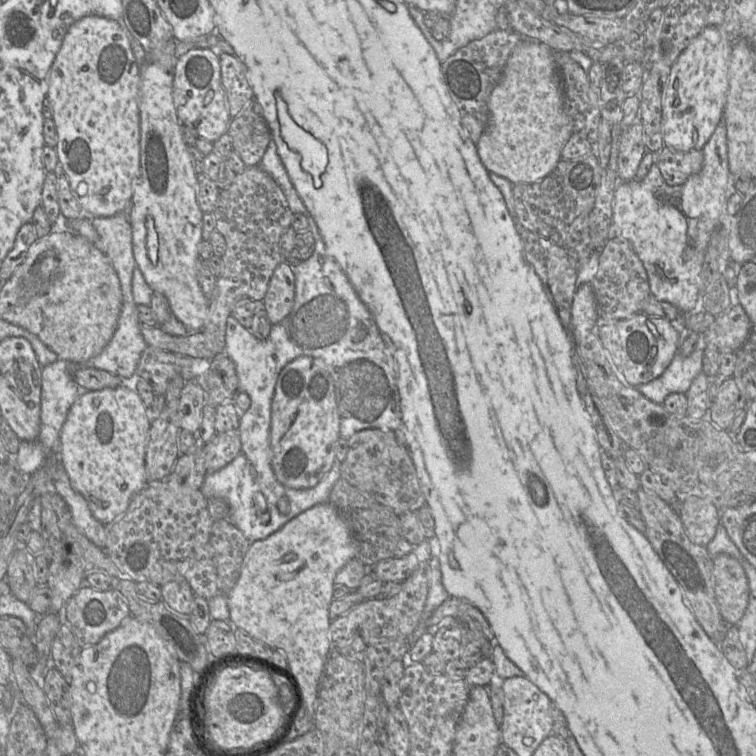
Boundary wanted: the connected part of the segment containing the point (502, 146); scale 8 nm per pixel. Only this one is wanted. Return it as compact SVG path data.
M524 40L510 54L501 78L489 98L489 121L476 143L477 154L488 172L512 184L535 183L548 176L562 159L561 152L573 134L573 123L565 111L563 82L554 50L538 40Z

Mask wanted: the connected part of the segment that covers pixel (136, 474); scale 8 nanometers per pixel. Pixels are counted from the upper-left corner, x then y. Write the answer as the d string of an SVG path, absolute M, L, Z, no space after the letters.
M123 384L97 391L82 390L68 412L59 438L60 462L71 487L86 499L94 518L104 525L119 520L134 496L147 485L145 455L150 423L138 393Z

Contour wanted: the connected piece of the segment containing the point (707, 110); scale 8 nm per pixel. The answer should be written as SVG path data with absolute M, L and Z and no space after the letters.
M716 27L704 28L671 67L662 101L664 146L677 151L702 150L723 118L729 90L733 43Z

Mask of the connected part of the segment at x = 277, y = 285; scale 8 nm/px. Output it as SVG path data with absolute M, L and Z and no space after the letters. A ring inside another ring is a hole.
M285 260L275 268L263 298L270 322L281 322L291 311L295 297L295 275L293 265Z

